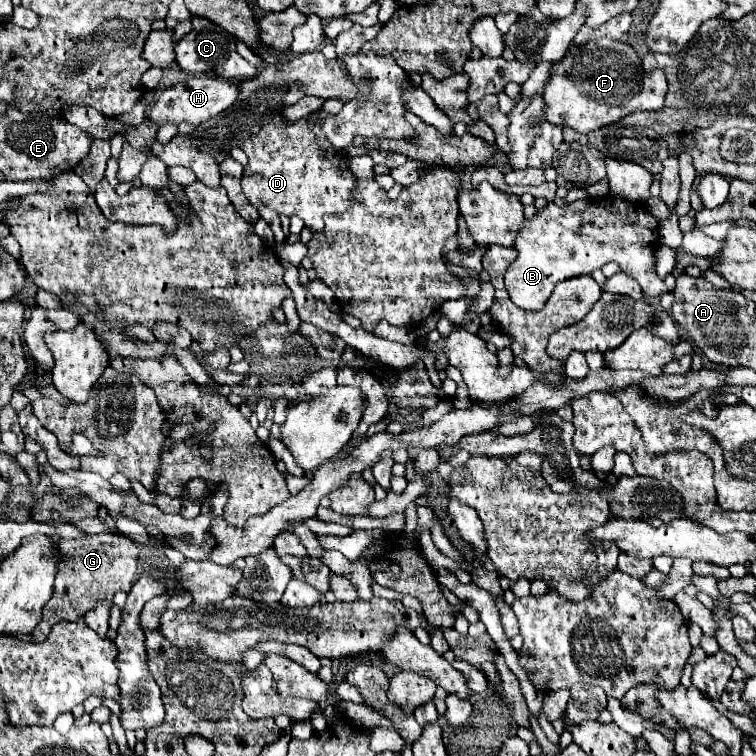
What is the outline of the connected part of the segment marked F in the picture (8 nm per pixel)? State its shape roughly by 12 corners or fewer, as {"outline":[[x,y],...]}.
{"outline":[[622,41],[572,45],[544,87],[544,119],[590,133],[660,111],[650,75]]}

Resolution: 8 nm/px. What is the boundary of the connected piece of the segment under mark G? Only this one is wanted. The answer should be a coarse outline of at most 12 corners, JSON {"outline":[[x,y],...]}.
{"outline":[[100,533],[60,539],[43,609],[50,627],[130,591],[138,547]]}

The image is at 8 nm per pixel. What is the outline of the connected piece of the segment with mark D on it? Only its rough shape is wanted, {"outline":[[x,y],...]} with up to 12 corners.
{"outline":[[266,123],[242,143],[250,205],[312,231],[358,183],[314,127]]}

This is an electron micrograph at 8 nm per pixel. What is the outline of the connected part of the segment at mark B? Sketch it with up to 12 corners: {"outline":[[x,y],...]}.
{"outline":[[618,197],[548,203],[516,235],[506,289],[542,309],[556,283],[616,261],[644,297],[658,219]]}

